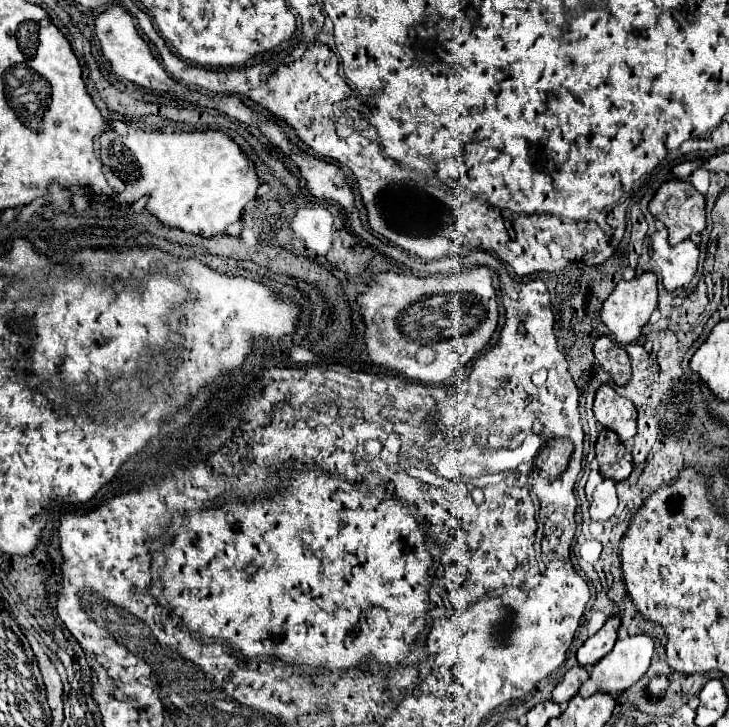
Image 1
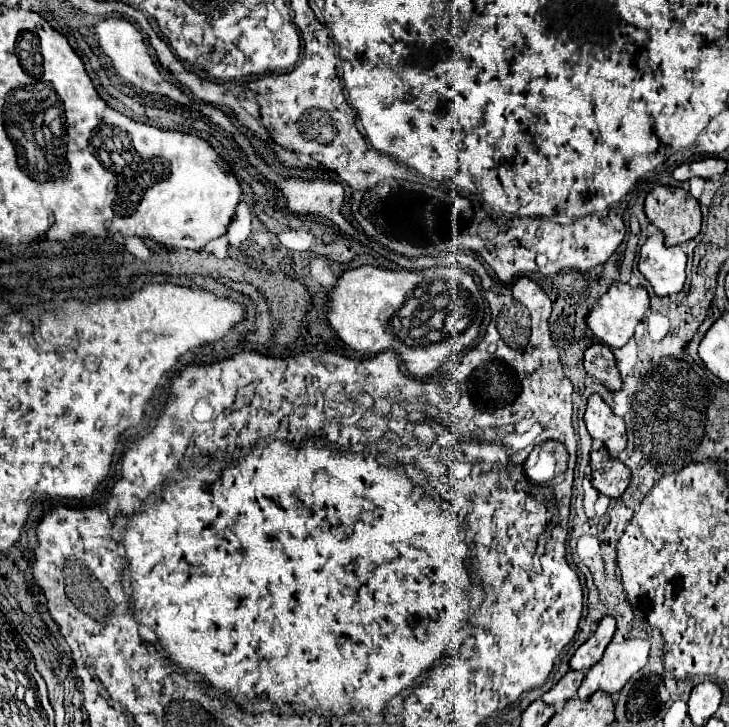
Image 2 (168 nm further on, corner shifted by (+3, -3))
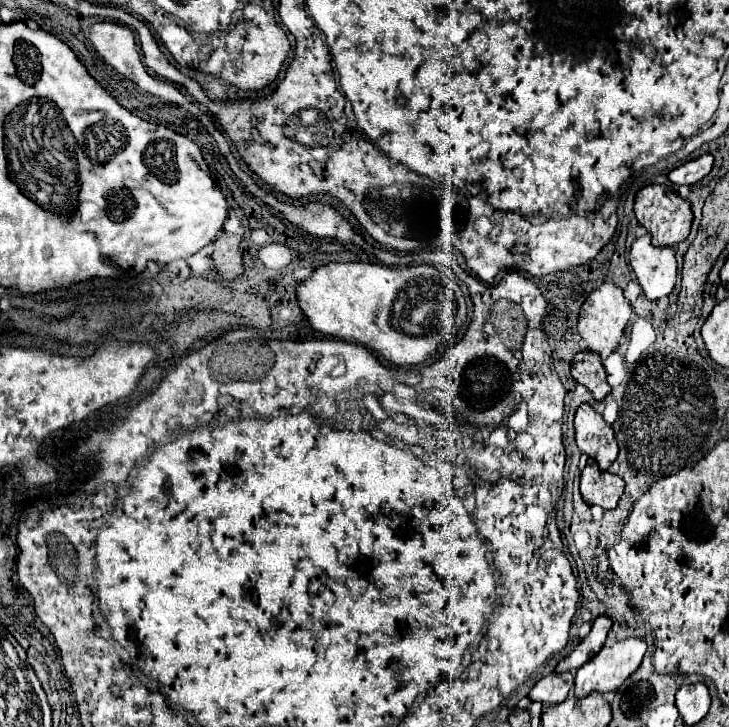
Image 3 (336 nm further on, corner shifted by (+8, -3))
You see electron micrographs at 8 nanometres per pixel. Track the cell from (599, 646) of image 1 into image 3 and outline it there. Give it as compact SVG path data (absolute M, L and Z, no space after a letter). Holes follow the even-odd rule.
M599 616L599 618L593 622L591 632L577 644L577 648L575 648L567 658L563 658L563 660L557 664L555 672L575 672L575 670L581 668L587 660L591 660L591 658L603 648L609 628L611 628L611 618Z

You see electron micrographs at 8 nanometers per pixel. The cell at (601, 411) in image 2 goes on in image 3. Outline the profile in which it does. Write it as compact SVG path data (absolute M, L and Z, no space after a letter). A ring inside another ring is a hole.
M581 404L577 408L575 440L581 452L591 456L601 470L607 470L617 458L617 440L613 428L589 404Z

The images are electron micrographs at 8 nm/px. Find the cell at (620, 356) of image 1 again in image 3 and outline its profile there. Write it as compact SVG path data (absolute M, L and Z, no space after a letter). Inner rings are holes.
M583 350L573 358L571 376L579 384L587 386L597 400L603 400L611 392L611 386L607 382L607 374L603 368L603 360L593 350Z

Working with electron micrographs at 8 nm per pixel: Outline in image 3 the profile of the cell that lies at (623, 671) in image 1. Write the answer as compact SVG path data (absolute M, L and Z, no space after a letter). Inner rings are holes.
M625 638L605 644L597 656L583 664L575 674L575 696L583 698L591 692L613 692L629 678L643 660L645 640Z

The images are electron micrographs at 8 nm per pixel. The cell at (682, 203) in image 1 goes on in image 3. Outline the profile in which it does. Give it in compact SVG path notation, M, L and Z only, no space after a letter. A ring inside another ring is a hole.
M659 184L645 186L643 190L639 190L639 194L635 198L635 216L637 216L639 224L645 226L647 232L653 236L655 246L675 246L679 242L683 242L689 236L691 220L693 220L691 204L687 200L683 200L675 190L671 190L667 186L659 186Z

